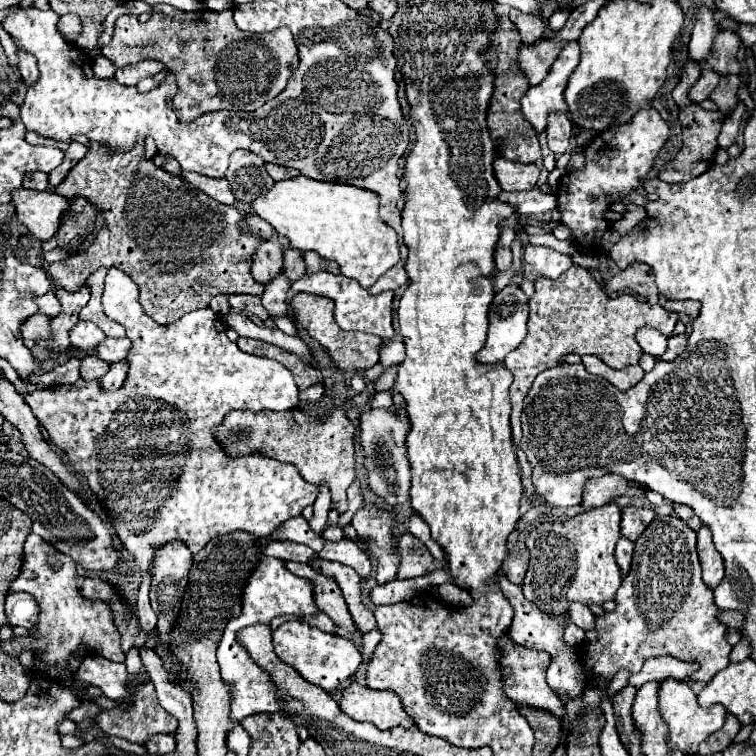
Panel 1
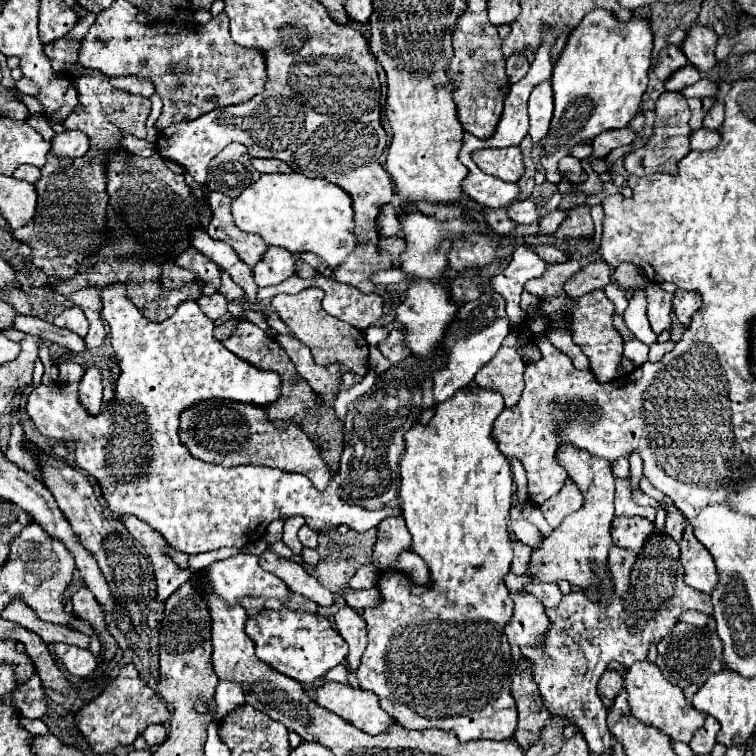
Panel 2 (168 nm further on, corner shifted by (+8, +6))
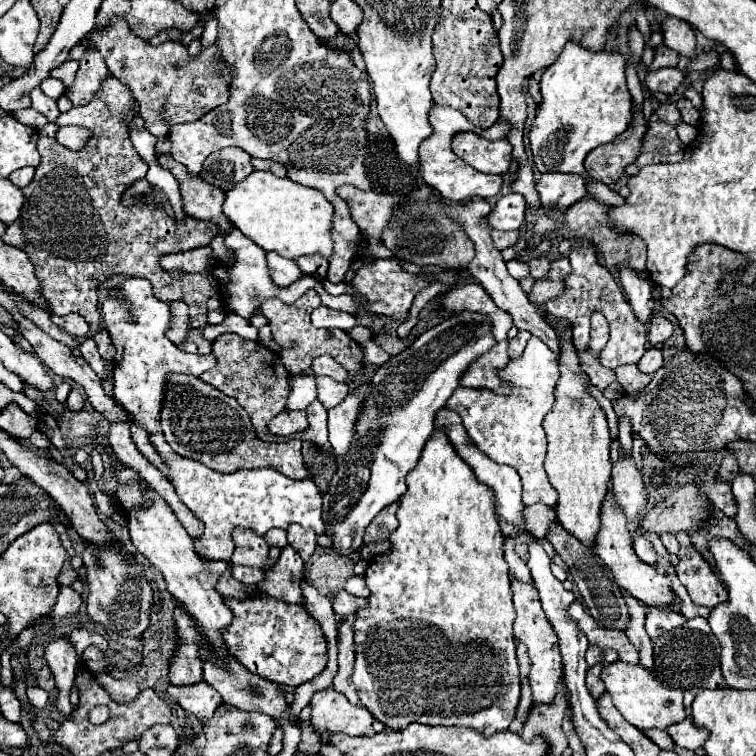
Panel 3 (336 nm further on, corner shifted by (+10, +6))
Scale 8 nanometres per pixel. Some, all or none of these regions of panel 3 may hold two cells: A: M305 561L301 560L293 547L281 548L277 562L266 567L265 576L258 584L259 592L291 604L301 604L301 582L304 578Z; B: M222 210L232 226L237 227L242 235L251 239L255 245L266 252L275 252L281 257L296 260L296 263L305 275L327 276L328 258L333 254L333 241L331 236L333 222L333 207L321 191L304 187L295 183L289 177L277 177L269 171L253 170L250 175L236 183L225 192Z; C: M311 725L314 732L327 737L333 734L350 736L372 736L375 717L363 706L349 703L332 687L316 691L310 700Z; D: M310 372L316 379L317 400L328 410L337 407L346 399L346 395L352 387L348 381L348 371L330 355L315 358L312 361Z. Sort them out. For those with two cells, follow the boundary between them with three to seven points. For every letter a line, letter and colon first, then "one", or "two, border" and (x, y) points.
A: one
B: two, border (327, 258), (322, 254), (315, 253), (301, 255), (296, 260)
C: one
D: two, border (315, 376), (327, 375), (336, 380), (347, 381)

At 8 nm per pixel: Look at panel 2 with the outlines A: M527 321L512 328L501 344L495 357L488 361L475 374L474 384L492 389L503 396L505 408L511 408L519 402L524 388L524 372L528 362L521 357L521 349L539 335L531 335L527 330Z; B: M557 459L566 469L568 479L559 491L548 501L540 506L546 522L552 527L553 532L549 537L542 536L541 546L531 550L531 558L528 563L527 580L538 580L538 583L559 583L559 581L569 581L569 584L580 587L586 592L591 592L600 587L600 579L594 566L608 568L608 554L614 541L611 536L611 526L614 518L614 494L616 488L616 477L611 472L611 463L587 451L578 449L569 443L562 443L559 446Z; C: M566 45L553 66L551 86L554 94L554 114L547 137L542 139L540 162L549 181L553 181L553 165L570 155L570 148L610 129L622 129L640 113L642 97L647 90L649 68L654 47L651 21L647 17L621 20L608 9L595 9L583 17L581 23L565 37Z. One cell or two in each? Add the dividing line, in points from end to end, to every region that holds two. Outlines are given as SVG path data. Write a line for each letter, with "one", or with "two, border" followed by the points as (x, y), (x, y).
A: one
B: two, border (568, 478), (571, 479), (582, 494), (582, 505), (577, 510), (571, 512), (553, 529)
C: one

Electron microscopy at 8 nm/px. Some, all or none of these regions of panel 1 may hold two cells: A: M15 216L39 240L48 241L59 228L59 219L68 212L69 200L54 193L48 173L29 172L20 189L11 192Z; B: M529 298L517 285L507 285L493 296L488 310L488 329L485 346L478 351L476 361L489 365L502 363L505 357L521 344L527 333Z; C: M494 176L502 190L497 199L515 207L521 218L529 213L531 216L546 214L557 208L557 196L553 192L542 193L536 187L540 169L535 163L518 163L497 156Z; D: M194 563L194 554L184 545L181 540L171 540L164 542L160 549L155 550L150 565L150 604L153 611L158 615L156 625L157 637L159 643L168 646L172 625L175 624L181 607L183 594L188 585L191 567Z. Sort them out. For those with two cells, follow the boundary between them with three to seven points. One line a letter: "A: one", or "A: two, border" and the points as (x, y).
A: two, border (22, 187), (34, 190), (50, 189)
B: one
C: two, border (536, 187), (527, 190), (502, 190)
D: one

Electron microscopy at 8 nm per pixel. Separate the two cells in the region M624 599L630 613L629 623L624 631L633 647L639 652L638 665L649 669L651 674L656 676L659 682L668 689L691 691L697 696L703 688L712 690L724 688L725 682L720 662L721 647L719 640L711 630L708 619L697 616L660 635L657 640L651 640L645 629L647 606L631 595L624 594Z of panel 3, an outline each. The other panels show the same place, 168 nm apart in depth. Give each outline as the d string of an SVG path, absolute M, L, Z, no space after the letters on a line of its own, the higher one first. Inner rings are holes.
M624 594L624 599L630 613L629 623L624 631L633 647L639 652L638 665L649 669L651 674L656 676L654 672L653 642L645 629L645 615L648 608L631 595Z
M695 617L683 625L660 635L653 642L654 672L659 682L668 689L691 691L698 695L703 688L724 688L724 677L721 673L721 647L713 634L708 619Z

